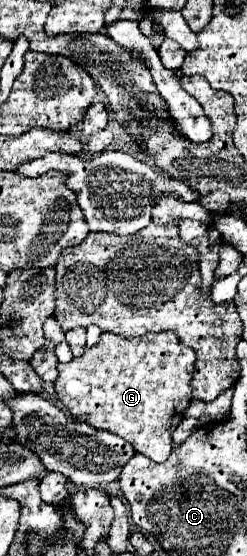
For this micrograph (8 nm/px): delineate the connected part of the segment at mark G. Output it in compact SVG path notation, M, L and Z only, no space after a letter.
M102 332L96 346L86 348L82 356L74 358L68 364L58 366L58 380L54 382L56 392L62 404L68 408L72 418L92 424L94 428L108 430L112 434L128 440L136 452L148 456L154 462L164 462L172 450L172 432L184 418L184 410L190 404L190 380L194 370L196 354L184 346L176 334L166 332L148 332L136 338L124 338L110 332Z

